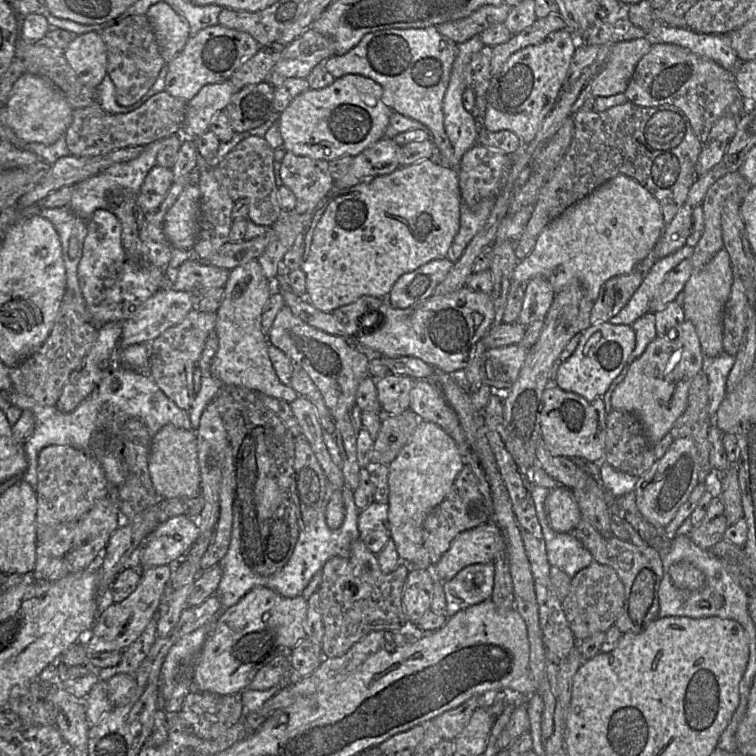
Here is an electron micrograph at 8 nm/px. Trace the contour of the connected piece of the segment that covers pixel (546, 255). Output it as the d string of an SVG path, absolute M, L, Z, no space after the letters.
M619 174L567 207L547 224L539 234L531 253L517 262L511 281L526 284L533 278L543 278L550 283L555 293L560 292L569 283L579 283L586 298L594 302L601 286L607 280L629 274L636 269L652 251L665 227L657 199L633 178Z

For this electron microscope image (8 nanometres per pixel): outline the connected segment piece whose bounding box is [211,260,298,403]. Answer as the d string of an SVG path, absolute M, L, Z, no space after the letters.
M251 260L230 271L224 286L224 300L217 310L214 331L219 346L212 360L211 372L223 385L241 386L290 403L298 394L279 380L269 358L268 336L261 329L263 308L274 289L274 282L265 277L258 260Z

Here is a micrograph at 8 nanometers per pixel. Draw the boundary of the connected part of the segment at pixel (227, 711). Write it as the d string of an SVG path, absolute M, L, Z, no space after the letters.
M190 692L182 703L179 715L196 736L214 740L242 721L241 696Z

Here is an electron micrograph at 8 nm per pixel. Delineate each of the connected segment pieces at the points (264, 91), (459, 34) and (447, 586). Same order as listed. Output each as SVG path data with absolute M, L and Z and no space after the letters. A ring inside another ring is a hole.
M267 82L252 84L237 91L224 113L235 133L243 133L266 123L273 113L274 89Z
M484 5L467 17L440 24L436 29L441 35L459 45L492 25L502 24L510 9L507 5Z
M494 563L471 564L460 570L451 580L443 582L446 599L446 617L469 606L490 599L494 584ZM475 573L484 576L484 582L476 585L473 581Z

